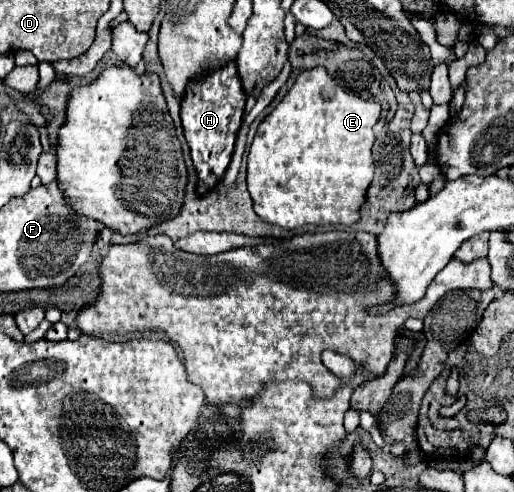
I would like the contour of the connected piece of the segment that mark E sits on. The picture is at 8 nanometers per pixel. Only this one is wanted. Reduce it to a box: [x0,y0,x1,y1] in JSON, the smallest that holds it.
[247,66,381,230]

